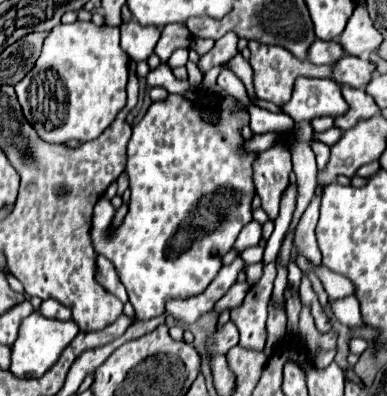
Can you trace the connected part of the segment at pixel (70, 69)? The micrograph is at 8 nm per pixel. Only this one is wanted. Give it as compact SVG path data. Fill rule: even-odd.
M72 22L72 24L58 24L52 28L48 38L44 40L44 48L36 66L16 84L18 102L24 110L28 122L36 128L36 132L46 142L68 142L80 140L88 142L100 136L116 114L126 106L126 82L128 82L128 64L130 56L120 46L120 28L112 28L108 24L94 24L94 22Z

